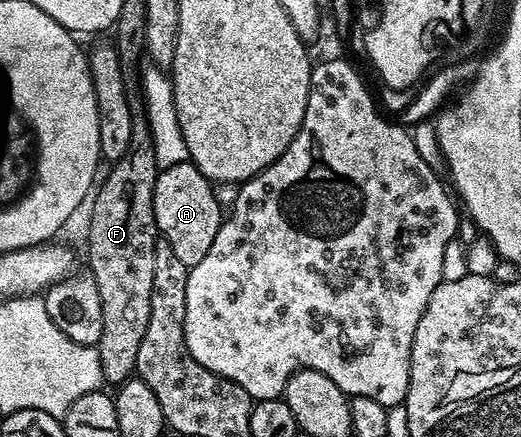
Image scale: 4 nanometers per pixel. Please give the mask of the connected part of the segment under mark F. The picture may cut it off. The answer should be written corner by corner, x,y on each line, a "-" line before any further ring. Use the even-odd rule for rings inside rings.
133,114
131,151
107,175
103,184
94,192
95,204
91,207
91,224
87,227
87,255
91,258
90,274
97,281
97,293
101,293
101,341
99,356
103,378
108,384
118,385
136,374
137,353
141,349
141,337
149,325
149,309
153,297
153,257
155,256
155,218
153,217
153,189
161,168
155,164
155,150
147,117

